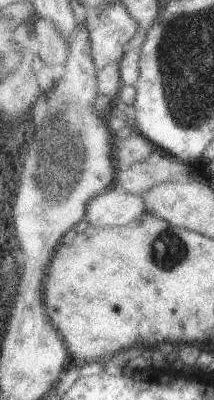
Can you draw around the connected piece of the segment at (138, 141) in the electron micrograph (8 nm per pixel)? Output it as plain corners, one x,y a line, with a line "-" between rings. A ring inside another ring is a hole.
136,131
127,138
114,137
112,154
116,170
125,169
128,165
144,160
155,148

